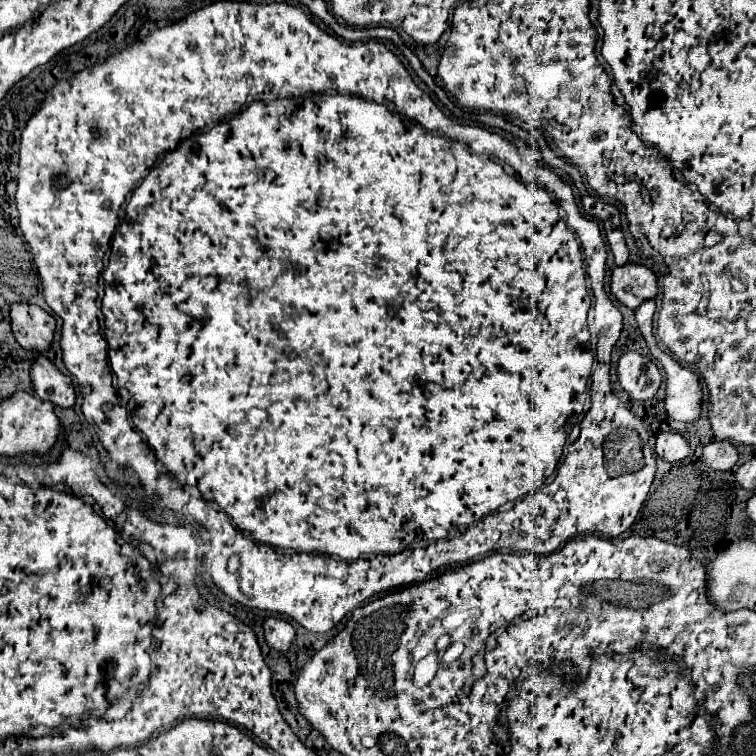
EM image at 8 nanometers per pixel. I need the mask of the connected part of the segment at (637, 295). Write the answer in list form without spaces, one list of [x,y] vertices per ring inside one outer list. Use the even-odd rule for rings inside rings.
[[[637,264],[615,268],[611,276],[611,292],[627,308],[637,310],[643,300],[657,296],[657,276],[649,268]]]

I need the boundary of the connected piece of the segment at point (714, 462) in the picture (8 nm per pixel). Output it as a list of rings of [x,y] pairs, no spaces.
[[[711,442],[703,448],[703,460],[713,470],[731,470],[737,464],[739,454],[731,442]]]

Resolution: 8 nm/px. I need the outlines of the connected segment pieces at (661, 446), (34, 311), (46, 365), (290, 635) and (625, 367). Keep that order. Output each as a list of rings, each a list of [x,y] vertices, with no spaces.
[[[663,432],[657,436],[655,452],[665,462],[679,462],[689,456],[689,442],[681,434]]]
[[[17,302],[11,308],[11,328],[23,350],[45,354],[55,334],[55,318],[33,304]]]
[[[39,356],[31,368],[33,390],[41,400],[53,402],[59,408],[71,408],[75,404],[75,386],[69,376],[61,374],[53,362]]]
[[[267,618],[263,622],[263,632],[267,646],[279,652],[285,652],[295,638],[295,628],[287,620],[279,620],[279,618]]]
[[[627,352],[621,356],[617,366],[619,382],[623,390],[635,400],[653,400],[661,388],[659,368],[645,356],[637,352]]]

